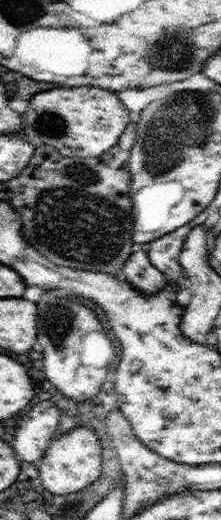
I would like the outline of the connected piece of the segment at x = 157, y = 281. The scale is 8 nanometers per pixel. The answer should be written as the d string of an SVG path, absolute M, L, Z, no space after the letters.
M144 250L132 252L121 271L128 282L147 295L158 293L168 282L165 273L150 263L149 255Z

